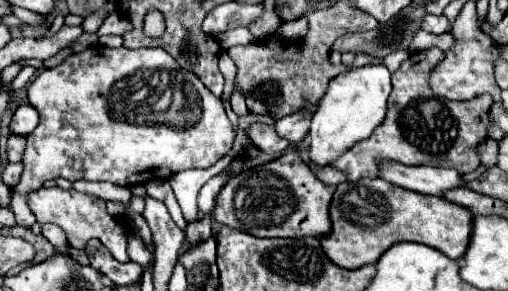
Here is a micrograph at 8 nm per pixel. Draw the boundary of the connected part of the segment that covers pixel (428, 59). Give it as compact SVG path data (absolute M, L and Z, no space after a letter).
M428 49L412 53L396 73L392 73L392 93L388 99L388 115L384 123L374 131L366 143L358 143L346 151L346 165L350 181L364 177L380 177L382 161L396 161L404 165L430 165L430 167L454 167L462 173L472 173L480 165L476 147L488 137L488 109L492 105L490 95L458 103L436 97L428 87L428 75L432 67L442 61L444 51Z

